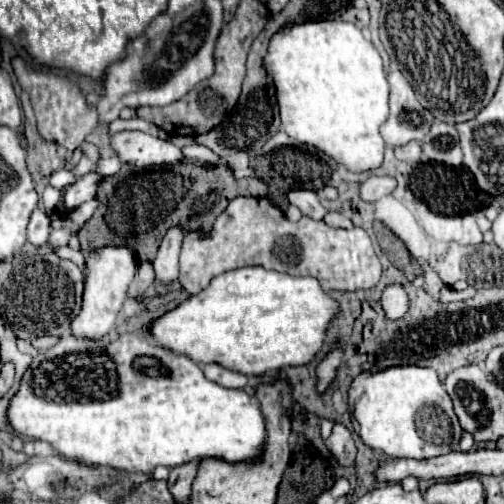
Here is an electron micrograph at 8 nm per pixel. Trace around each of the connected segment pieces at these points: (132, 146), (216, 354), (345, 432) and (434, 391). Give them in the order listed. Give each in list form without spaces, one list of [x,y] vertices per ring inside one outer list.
[[[121,131],[121,161],[149,167],[149,165],[163,165],[163,163],[177,163],[183,159],[181,149],[175,147],[171,141],[147,135],[143,131]]]
[[[241,267],[217,275],[199,295],[191,295],[179,307],[151,321],[147,331],[161,347],[177,355],[187,355],[195,363],[217,363],[243,375],[263,375],[281,367],[309,363],[321,349],[327,323],[335,313],[337,303],[313,277],[291,277],[263,267]]]
[[[333,423],[333,431],[325,439],[325,445],[341,465],[347,467],[355,463],[355,453],[357,453],[355,441],[351,431],[343,423]]]
[[[397,365],[381,371],[363,371],[351,383],[349,405],[353,405],[353,419],[357,421],[357,433],[363,439],[363,443],[371,449],[381,449],[387,457],[427,459],[449,453],[453,449],[457,451],[461,425],[457,421],[457,415],[453,413],[451,397],[447,395],[443,383],[437,379],[437,373],[431,367]]]

